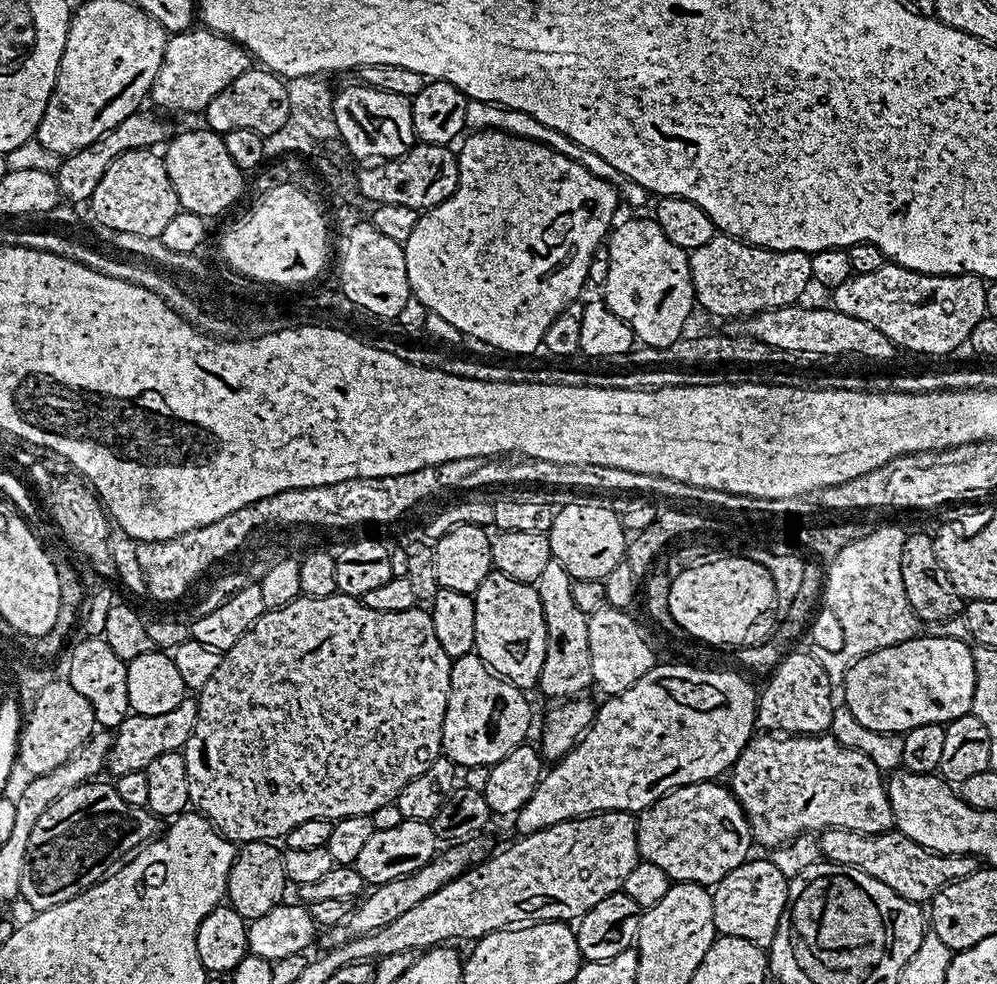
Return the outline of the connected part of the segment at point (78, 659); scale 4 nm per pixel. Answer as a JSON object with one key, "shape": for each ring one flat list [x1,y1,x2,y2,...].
{"shape":[[89,636,81,639,72,648,66,679,74,686,74,690,78,690,78,694,82,694,82,698,86,698,86,702,90,702,97,725,104,730,115,730,130,714,126,690,128,665,122,658,118,658,118,654,114,654,114,650,110,650,103,638]]}

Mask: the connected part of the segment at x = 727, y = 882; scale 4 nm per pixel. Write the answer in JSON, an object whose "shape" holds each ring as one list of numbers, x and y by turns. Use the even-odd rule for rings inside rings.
{"shape":[[749,859,730,870,730,874,715,885,712,892,714,926,720,936,742,938,761,946,771,945,787,901,788,880,783,870,768,860]]}

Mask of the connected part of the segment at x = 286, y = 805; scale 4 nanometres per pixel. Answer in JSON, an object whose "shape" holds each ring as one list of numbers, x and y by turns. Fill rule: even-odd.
{"shape":[[335,594,328,597,312,597,304,596,290,601,286,606,274,608,265,611,264,615,259,616,256,623,248,629,248,632,241,640,228,649,220,658,218,670,214,670,210,680,206,682,204,688,198,692,198,718,196,725,192,731,191,738,184,743,183,753,186,762,186,774,188,775,188,798,191,807,200,815,205,816,220,835,225,836,228,840,239,842,240,844,249,844,255,840,266,840,269,842,279,841,290,830,294,830,294,826,298,822,306,822,310,818,322,818,323,820,337,821,347,816,371,816,374,810,378,810,382,806,393,803,396,795,402,790,402,786,406,786,406,782,410,782,410,778,418,778,418,774,422,774,422,770,426,770,426,766,430,766,430,762,434,762,437,756,441,755,442,749,442,726,446,718,446,702,450,694,450,670,452,669,453,657,446,654,446,650,442,650,442,646,438,643,438,637,434,634,434,622,432,621,431,611,422,610,423,607,417,606,410,610,402,610,401,612,383,612,382,610,370,610,370,606,366,606,355,596,345,596,343,594]]}

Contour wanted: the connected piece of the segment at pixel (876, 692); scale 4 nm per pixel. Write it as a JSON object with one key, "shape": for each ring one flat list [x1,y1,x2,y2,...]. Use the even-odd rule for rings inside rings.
{"shape":[[917,634,913,636,911,640,903,640,901,644,880,648,877,652,866,654,862,659,853,660,847,665,848,673,844,676,843,703,850,710,850,714,859,722,859,724,866,726,870,730,903,734,911,730,914,726,926,726,927,724,943,724,947,726,951,720,957,720,960,716,966,716,971,713,972,699,974,698,974,690,976,689,976,667,974,666,974,658,972,657,972,648,969,647,969,645,964,645,960,640,955,640,952,636,924,635,925,634]]}

